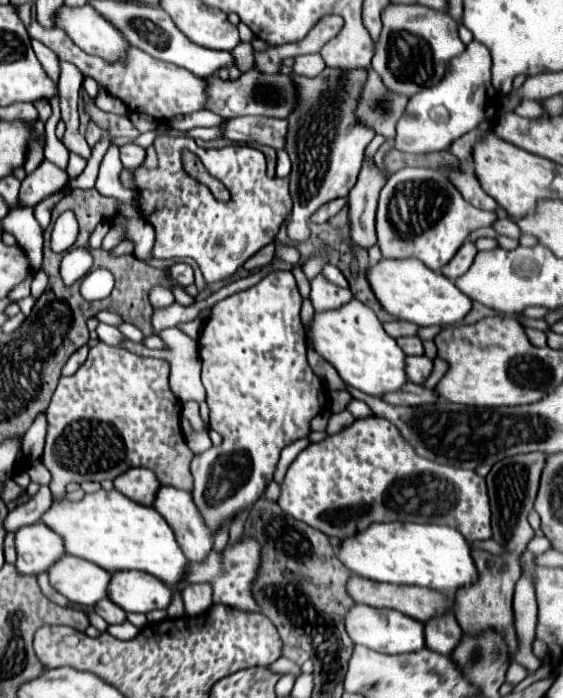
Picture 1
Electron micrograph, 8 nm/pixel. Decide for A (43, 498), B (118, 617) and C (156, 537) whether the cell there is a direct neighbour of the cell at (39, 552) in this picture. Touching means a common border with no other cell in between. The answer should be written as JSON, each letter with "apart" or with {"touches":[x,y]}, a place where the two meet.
{"A":{"touches":[28,525]},"B":"apart","C":{"touches":[57,533]}}

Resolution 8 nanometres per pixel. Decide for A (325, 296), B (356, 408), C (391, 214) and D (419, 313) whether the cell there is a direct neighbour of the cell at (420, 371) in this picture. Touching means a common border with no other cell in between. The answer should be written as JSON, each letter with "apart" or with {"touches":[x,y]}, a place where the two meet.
{"A":"apart","B":"apart","C":"apart","D":"apart"}

